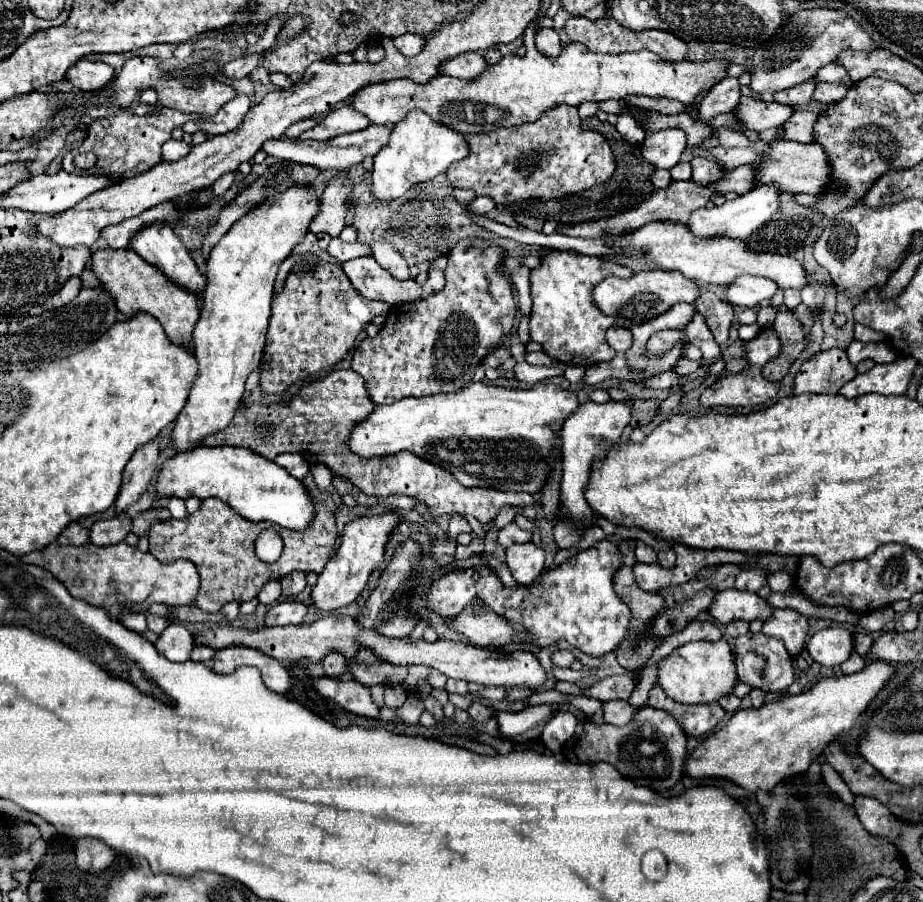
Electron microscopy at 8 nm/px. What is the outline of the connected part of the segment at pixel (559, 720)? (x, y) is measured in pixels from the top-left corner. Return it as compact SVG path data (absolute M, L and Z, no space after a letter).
M557 711L545 725L543 729L543 735L541 735L541 741L543 745L557 753L561 749L561 745L573 737L575 733L575 725L577 725L577 717L569 711Z

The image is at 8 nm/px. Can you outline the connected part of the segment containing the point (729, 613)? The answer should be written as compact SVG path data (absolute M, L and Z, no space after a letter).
M723 589L717 591L707 613L721 625L729 621L753 621L755 617L767 619L771 607L765 599L755 593L739 591L739 589Z

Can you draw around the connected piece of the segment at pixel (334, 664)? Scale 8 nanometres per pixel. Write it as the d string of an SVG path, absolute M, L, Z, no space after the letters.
M331 653L329 657L325 657L323 661L323 669L325 669L325 677L341 677L347 673L347 667L345 667L345 661L341 661L341 655L339 653Z

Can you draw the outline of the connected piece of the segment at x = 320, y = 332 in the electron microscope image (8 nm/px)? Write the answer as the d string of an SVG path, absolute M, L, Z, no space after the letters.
M319 263L319 269L313 267L303 275L289 273L283 289L277 291L273 297L273 321L271 321L273 327L267 333L267 345L265 345L267 367L261 373L261 389L265 393L283 393L297 379L309 377L311 373L317 373L321 369L331 369L331 365L339 363L355 345L357 335L363 331L365 323L369 323L377 315L385 315L387 309L389 305L383 301L369 301L361 297L361 293L353 289L351 281L347 279L347 275L339 265Z

